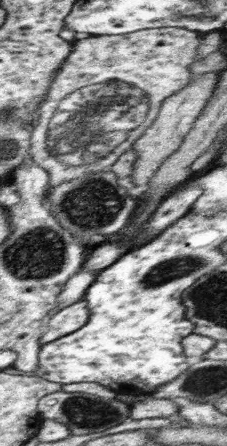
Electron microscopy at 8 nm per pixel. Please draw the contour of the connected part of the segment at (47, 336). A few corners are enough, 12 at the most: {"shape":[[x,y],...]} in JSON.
{"shape":[[82,301],[49,318],[42,345],[66,337],[86,323]]}

